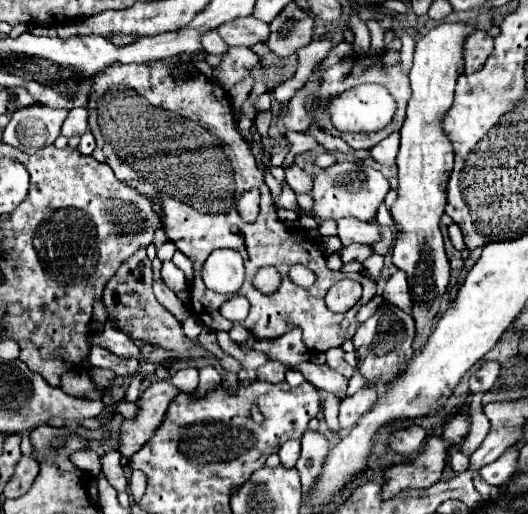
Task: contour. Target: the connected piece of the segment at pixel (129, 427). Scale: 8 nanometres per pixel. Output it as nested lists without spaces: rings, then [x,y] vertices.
[[[157,382],[145,390],[145,394],[135,402],[139,406],[137,418],[123,420],[121,426],[119,452],[123,456],[131,456],[147,442],[147,438],[153,436],[153,432],[161,426],[167,406],[177,394],[179,388],[171,382]]]

